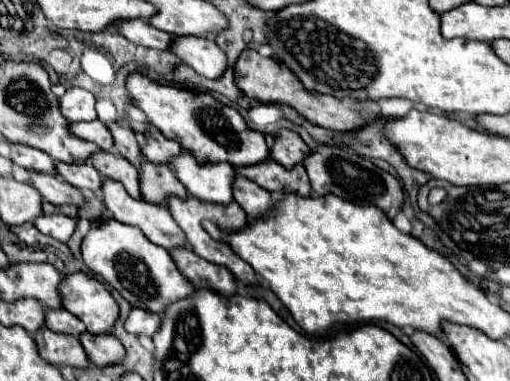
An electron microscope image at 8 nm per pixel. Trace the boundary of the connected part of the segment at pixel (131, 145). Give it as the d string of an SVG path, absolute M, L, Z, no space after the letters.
M111 124L109 130L113 134L117 154L127 158L135 168L141 168L143 166L143 152L141 152L141 146L139 146L139 142L135 138L135 132L127 130L127 128L119 126L119 124Z

